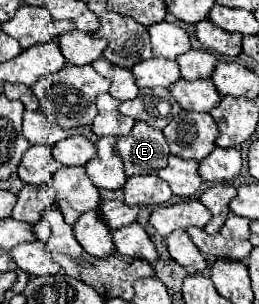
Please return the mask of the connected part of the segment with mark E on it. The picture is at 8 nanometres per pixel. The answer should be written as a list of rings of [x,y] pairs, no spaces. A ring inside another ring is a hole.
[[[136,122],[128,136],[118,138],[118,152],[124,160],[126,176],[156,174],[170,156],[164,134],[144,122]]]

